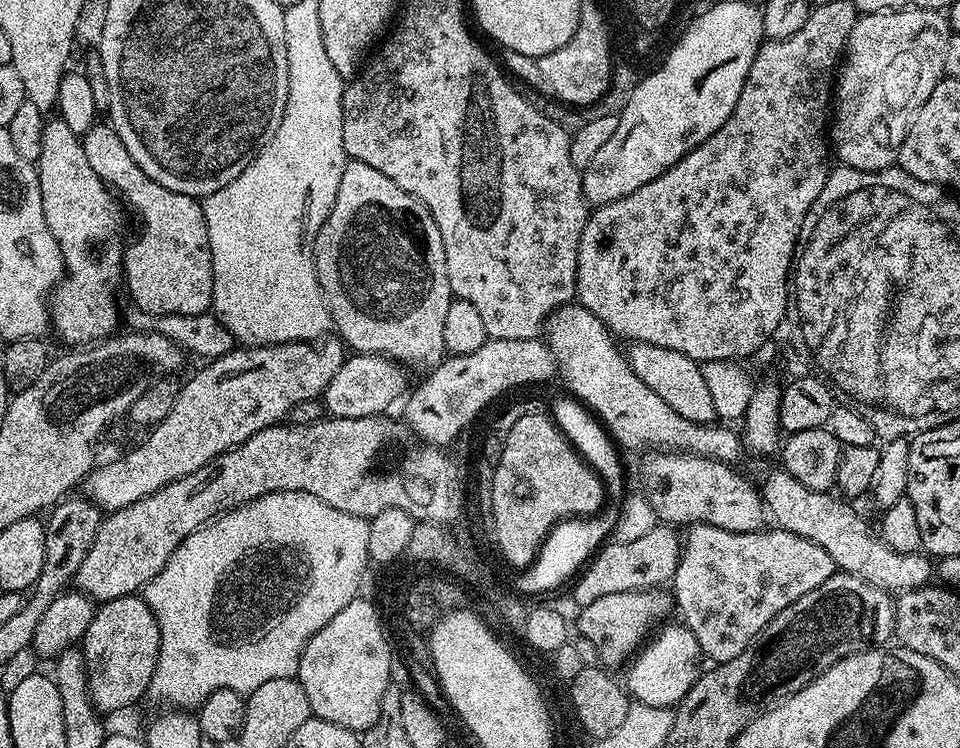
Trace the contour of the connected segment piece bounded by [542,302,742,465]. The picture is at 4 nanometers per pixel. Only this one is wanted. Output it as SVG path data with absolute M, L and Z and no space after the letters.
M579 302L555 308L544 324L542 336L556 363L559 379L564 379L569 388L567 391L603 424L621 449L690 452L730 465L735 465L736 459L742 456L742 441L735 431L728 429L731 427L720 422L690 422L682 418L678 410L670 410L670 406L634 374L627 355L616 349L617 341L607 326Z

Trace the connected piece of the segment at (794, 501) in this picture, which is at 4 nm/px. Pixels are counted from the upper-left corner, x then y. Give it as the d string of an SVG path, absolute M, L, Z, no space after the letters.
M783 470L772 472L765 478L764 484L762 483L762 495L771 519L773 516L780 523L777 524L779 531L798 534L802 538L814 542L814 546L822 546L822 550L826 550L826 554L830 554L830 558L841 572L848 572L851 576L862 578L867 584L873 584L876 588L885 589L892 594L906 592L909 588L925 587L931 581L928 579L933 579L934 564L927 555L920 552L898 554L898 550L890 550L890 546L886 546L886 542L880 539L874 531L873 525L871 528L868 525L871 523L865 517L854 514L851 503L839 495L832 492L810 490L810 486L802 486L802 482L798 482L798 478L794 478Z

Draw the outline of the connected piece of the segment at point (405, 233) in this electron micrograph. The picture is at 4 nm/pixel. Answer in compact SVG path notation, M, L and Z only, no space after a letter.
M348 160L345 163L342 182L338 182L338 198L334 198L334 206L316 235L314 266L316 267L316 277L324 291L324 300L328 303L328 313L332 316L332 328L340 331L339 339L353 353L386 356L389 360L395 360L401 365L413 364L416 368L424 368L423 370L431 370L445 359L442 326L446 326L446 310L450 310L450 302L454 297L450 290L450 282L446 278L446 250L442 246L442 234L428 207L422 201L415 200L413 196L406 194L406 190L402 190L402 186L390 182L390 178L386 178L386 174L378 174L378 170L374 170L374 166L366 166L366 162Z

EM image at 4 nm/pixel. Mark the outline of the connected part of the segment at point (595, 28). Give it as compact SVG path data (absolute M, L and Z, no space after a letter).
M586 1L580 33L573 33L570 42L535 61L541 78L548 83L547 91L562 104L592 106L595 100L600 100L607 94L608 87L612 84L614 56L605 44L604 27L600 22L596 8Z

